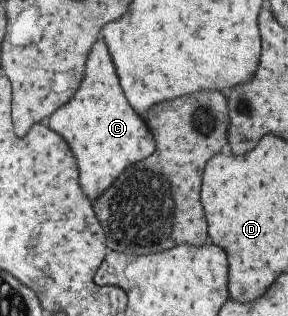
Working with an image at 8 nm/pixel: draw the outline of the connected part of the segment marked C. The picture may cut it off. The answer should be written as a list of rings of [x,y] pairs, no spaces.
[[[97,38],[87,54],[85,74],[77,92],[51,114],[47,126],[69,144],[71,154],[77,160],[79,186],[87,198],[97,198],[129,164],[154,153],[153,136],[145,122],[135,116],[135,110],[127,104],[103,38]]]

